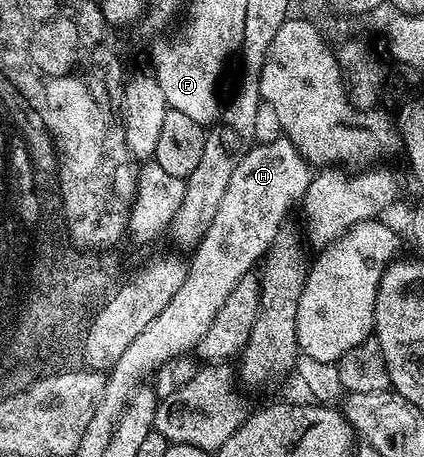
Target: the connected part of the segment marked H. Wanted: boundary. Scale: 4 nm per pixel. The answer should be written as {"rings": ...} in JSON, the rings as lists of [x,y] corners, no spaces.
{"rings":[[[281,138],[253,145],[247,151],[244,160],[240,160],[240,164],[236,164],[236,168],[232,172],[232,180],[228,180],[228,188],[220,200],[220,208],[216,208],[216,216],[213,218],[208,232],[204,232],[200,244],[195,246],[189,255],[184,284],[180,284],[176,296],[172,296],[172,300],[168,300],[164,312],[160,312],[160,316],[156,316],[156,320],[152,320],[152,324],[148,324],[148,328],[144,328],[144,332],[140,332],[140,336],[136,336],[136,340],[132,340],[132,344],[128,344],[128,348],[120,356],[120,360],[116,360],[114,367],[106,374],[104,400],[100,400],[100,404],[96,408],[96,416],[92,416],[92,424],[88,424],[88,435],[109,436],[113,434],[118,427],[118,417],[130,402],[134,391],[145,383],[142,381],[153,370],[160,369],[165,362],[166,366],[181,359],[186,356],[189,350],[193,351],[200,344],[201,338],[213,326],[216,314],[220,312],[220,308],[223,307],[240,278],[253,271],[266,257],[266,249],[272,244],[276,232],[284,225],[284,221],[287,219],[285,218],[286,212],[290,205],[305,199],[306,189],[312,177],[312,169],[310,170],[306,161],[304,155],[290,141]]]}

